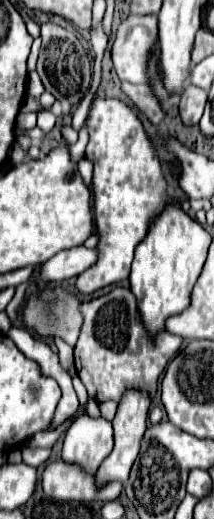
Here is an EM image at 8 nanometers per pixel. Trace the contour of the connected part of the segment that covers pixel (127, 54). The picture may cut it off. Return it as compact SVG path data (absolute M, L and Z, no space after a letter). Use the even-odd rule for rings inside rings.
M129 16L117 30L115 40L113 40L113 68L117 72L117 76L125 82L131 84L147 84L151 86L151 78L149 78L149 56L153 52L153 48L157 46L159 38L157 38L157 16Z

